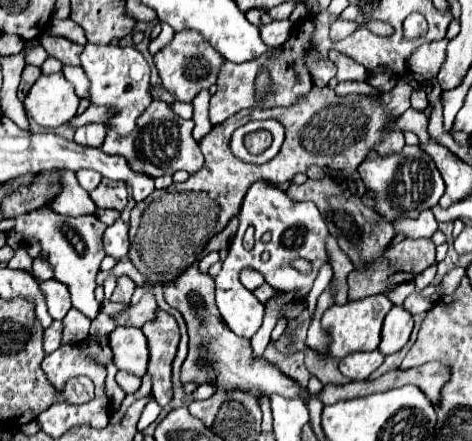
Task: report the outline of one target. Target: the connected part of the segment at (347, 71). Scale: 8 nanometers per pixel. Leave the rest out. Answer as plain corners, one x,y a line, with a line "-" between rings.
335,50
329,52
328,57
337,67
336,78
339,82
362,81
367,78
367,72
364,66
358,64
353,59
339,54
339,52

